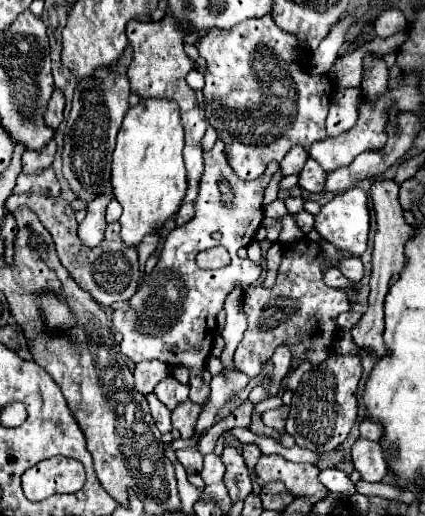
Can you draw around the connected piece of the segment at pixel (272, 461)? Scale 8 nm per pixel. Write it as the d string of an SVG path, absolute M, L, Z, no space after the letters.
M263 454L259 458L255 472L257 472L257 482L261 486L265 486L267 482L281 480L293 496L305 496L305 494L315 494L319 490L325 490L317 480L319 476L317 466L293 464L279 454L271 454L271 456Z

